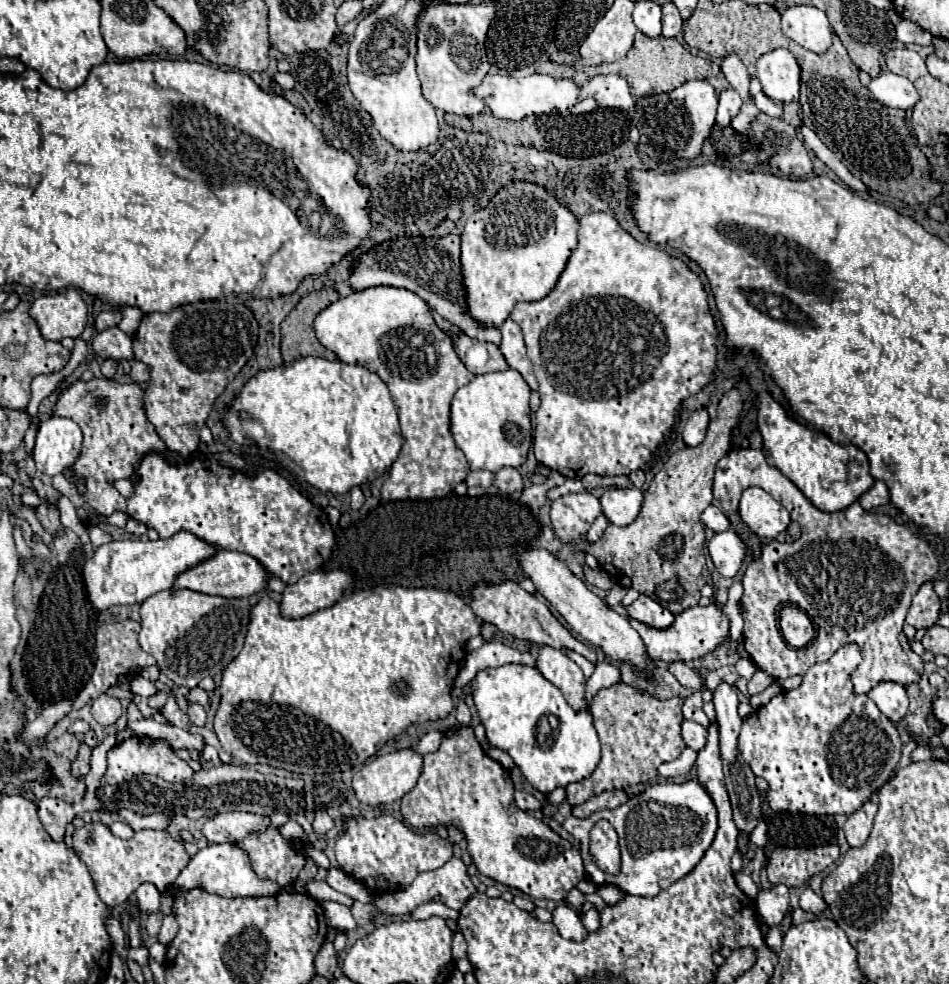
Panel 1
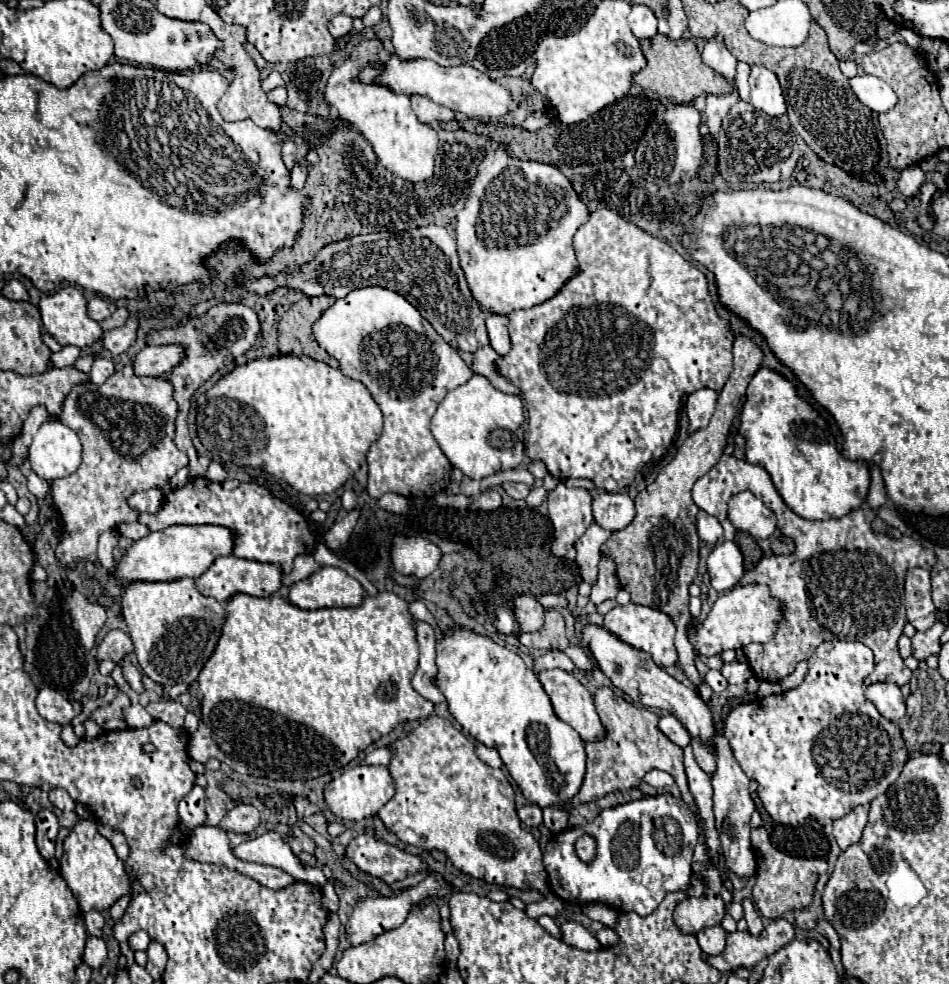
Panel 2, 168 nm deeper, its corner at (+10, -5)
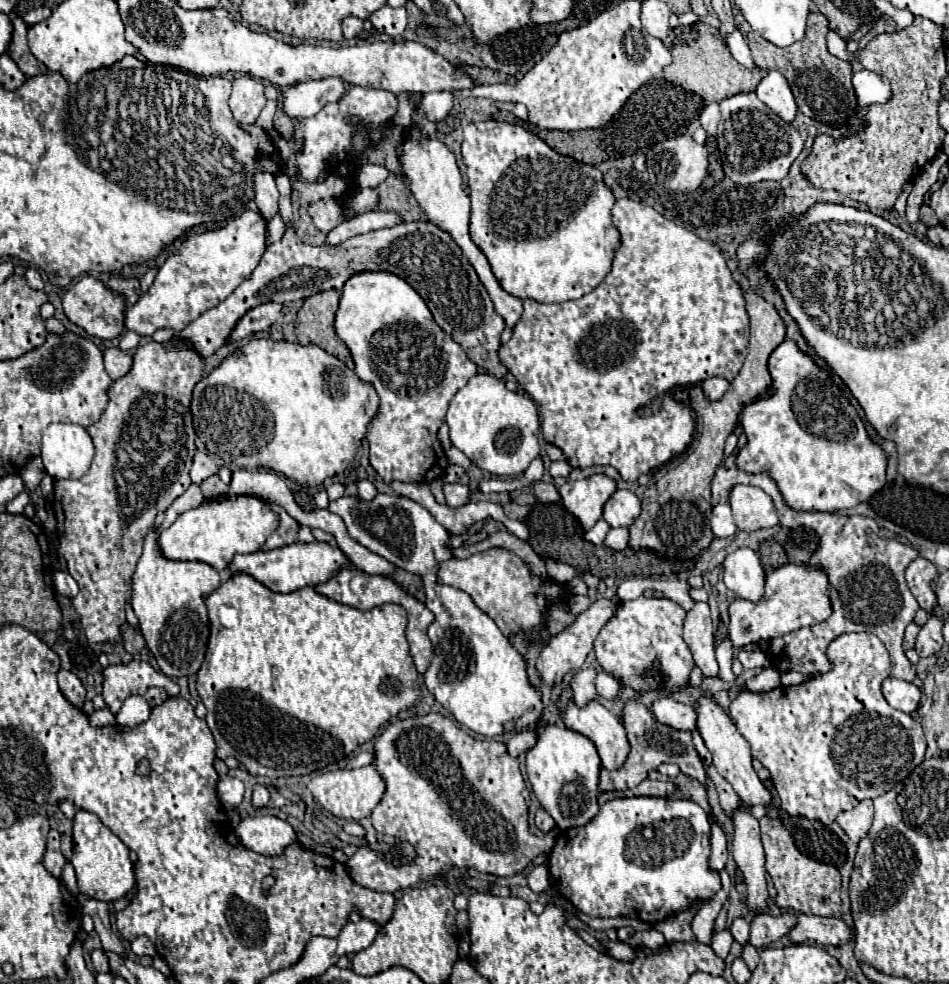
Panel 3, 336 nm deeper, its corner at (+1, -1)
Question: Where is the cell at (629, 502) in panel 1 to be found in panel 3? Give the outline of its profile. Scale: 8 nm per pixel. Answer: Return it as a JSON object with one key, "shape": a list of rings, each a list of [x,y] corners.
{"shape":[[[617,489],[603,507],[603,519],[611,527],[631,527],[641,515],[641,503],[633,491]]]}

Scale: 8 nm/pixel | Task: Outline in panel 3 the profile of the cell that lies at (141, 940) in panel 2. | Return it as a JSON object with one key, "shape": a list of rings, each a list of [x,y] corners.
{"shape":[[[141,935],[141,937],[137,937],[137,939],[131,941],[131,951],[133,951],[137,957],[143,957],[143,955],[155,957],[155,947],[153,947],[153,943],[151,943],[145,935]]]}

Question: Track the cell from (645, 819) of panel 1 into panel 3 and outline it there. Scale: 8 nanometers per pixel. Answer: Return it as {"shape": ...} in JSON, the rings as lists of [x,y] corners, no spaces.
{"shape":[[[623,797],[623,799],[613,799],[607,801],[605,805],[601,805],[599,815],[585,827],[579,829],[569,829],[563,831],[557,837],[555,847],[551,849],[549,855],[549,881],[551,887],[555,887],[555,891],[565,899],[565,891],[567,891],[567,899],[575,905],[575,909],[583,911],[589,917],[631,917],[631,919],[641,919],[643,923],[655,925],[665,921],[665,917],[671,917],[673,913],[679,913],[681,909],[687,909],[689,905],[693,905],[693,901],[703,901],[713,897],[719,889],[721,889],[721,879],[719,873],[715,869],[709,869],[709,853],[711,853],[711,823],[707,813],[693,801],[687,799],[665,799],[665,797]]]}

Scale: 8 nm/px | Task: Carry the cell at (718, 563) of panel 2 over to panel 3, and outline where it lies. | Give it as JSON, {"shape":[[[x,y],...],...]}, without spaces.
{"shape":[[[743,547],[731,553],[723,563],[723,575],[725,585],[741,599],[759,601],[763,597],[765,571],[753,549]]]}

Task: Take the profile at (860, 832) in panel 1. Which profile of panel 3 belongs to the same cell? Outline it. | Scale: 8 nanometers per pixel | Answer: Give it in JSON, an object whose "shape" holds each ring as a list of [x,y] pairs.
{"shape":[[[865,799],[859,805],[855,805],[851,811],[843,811],[837,815],[837,823],[855,843],[859,843],[859,839],[867,835],[871,821],[873,821],[873,801],[871,799]]]}

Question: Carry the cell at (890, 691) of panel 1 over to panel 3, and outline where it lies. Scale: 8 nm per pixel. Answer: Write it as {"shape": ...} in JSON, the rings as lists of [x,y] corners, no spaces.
{"shape":[[[889,677],[883,681],[883,695],[887,703],[903,713],[913,713],[921,701],[921,689],[909,681]]]}

